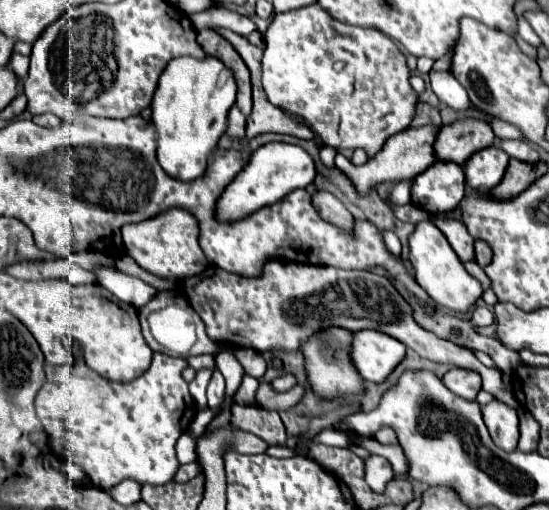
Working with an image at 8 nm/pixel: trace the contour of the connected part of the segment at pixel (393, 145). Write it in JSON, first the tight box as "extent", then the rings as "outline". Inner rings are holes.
{"extent":[336,125,440,195],"outline":[[[424,125],[424,127],[416,127],[416,129],[406,129],[402,133],[396,133],[392,135],[386,143],[384,143],[384,149],[374,157],[370,159],[368,163],[356,167],[350,163],[350,159],[346,159],[342,153],[336,153],[336,167],[340,171],[344,171],[356,185],[358,193],[360,195],[366,195],[376,183],[382,183],[382,181],[402,181],[402,179],[414,179],[420,171],[428,169],[436,157],[434,157],[434,141],[436,141],[436,133],[440,131],[440,127],[436,125]]]}

